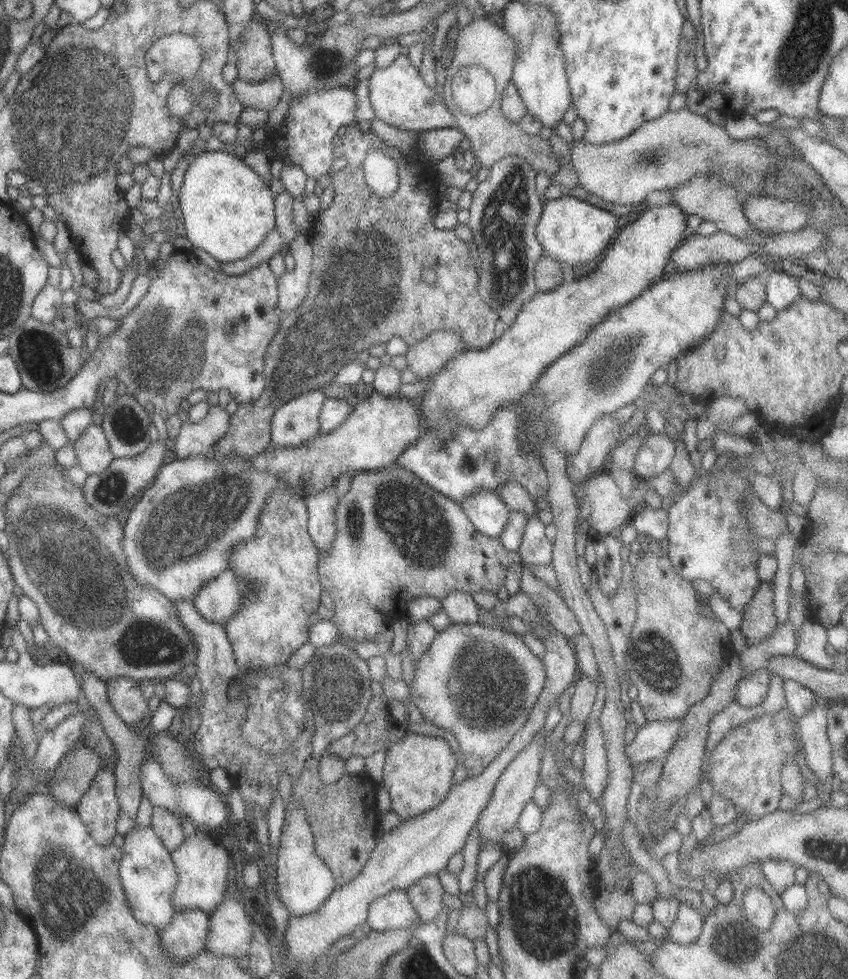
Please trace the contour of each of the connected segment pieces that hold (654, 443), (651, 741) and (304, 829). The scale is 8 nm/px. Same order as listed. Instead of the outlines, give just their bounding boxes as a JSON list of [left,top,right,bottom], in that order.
[[634,435,674,479],[625,719,681,766],[273,795,337,915]]

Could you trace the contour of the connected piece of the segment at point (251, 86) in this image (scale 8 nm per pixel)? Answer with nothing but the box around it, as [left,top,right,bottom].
[231,73,283,113]

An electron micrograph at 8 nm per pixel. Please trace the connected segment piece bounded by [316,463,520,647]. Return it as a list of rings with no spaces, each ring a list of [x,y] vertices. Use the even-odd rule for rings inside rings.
[[[392,463],[390,466],[375,471],[357,471],[352,477],[351,482],[349,482],[349,490],[341,496],[341,499],[338,500],[338,504],[336,505],[334,538],[329,544],[329,549],[327,549],[325,557],[319,555],[316,559],[317,581],[322,586],[322,590],[325,590],[333,601],[334,609],[330,612],[330,619],[335,623],[335,627],[337,627],[337,631],[339,631],[343,642],[350,643],[355,647],[361,643],[370,644],[383,624],[389,625],[391,619],[395,621],[399,619],[399,616],[403,614],[403,610],[406,610],[409,601],[414,601],[422,597],[441,600],[454,591],[469,594],[486,591],[494,594],[503,585],[507,567],[512,562],[520,562],[517,553],[505,550],[497,539],[485,537],[483,534],[477,534],[471,522],[468,522],[461,506],[452,502],[449,498],[434,492],[427,484],[420,482],[411,471],[405,471],[397,463]]]

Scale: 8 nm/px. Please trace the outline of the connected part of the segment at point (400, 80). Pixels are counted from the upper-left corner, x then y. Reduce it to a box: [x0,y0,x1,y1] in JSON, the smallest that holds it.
[368,55,454,131]

